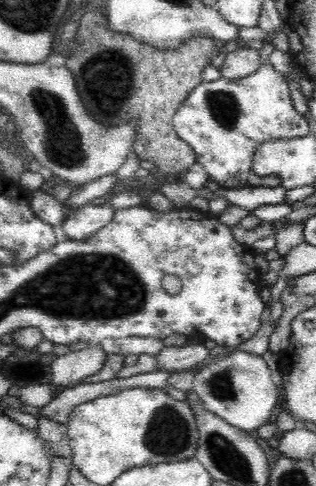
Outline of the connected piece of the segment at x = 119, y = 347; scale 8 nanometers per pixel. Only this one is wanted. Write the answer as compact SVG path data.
M130 336L124 338L105 338L100 343L106 353L114 354L160 354L164 350L162 339L154 336Z

